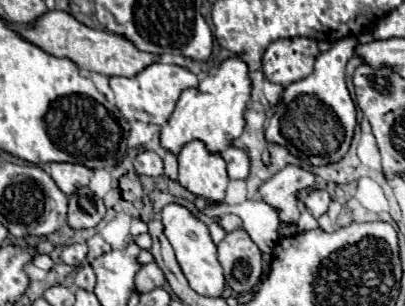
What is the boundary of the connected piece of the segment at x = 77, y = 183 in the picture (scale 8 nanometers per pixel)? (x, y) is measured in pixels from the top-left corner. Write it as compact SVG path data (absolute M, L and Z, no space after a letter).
M51 163L49 175L55 179L55 183L65 195L71 195L77 189L89 185L93 169L79 163Z

